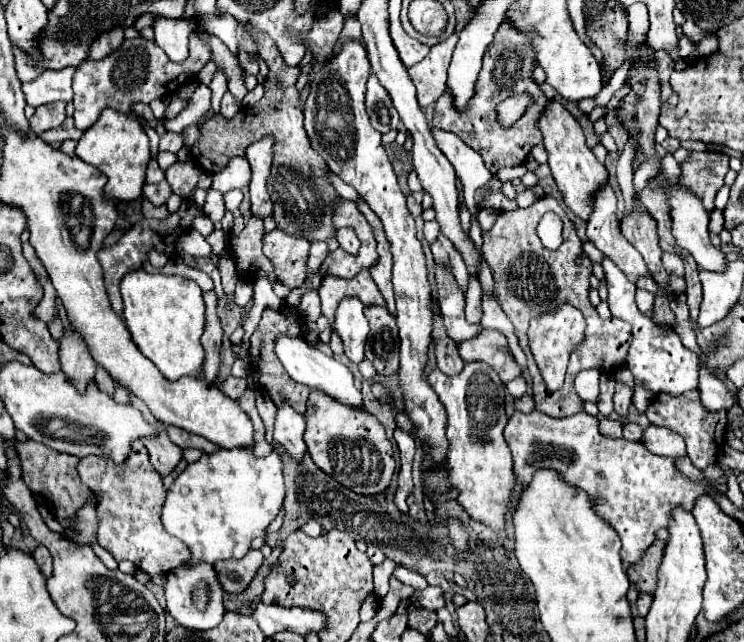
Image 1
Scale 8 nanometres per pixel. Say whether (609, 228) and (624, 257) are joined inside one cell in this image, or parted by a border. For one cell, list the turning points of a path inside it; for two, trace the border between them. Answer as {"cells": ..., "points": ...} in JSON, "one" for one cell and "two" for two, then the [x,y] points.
{"cells":"one","points":[[617,242]]}

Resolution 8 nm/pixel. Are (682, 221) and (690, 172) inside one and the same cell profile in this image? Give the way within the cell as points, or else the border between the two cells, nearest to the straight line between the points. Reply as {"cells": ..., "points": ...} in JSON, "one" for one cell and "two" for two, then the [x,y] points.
{"cells":"two","points":[[680,164],[679,185],[682,185],[684,190],[694,193],[710,214]]}

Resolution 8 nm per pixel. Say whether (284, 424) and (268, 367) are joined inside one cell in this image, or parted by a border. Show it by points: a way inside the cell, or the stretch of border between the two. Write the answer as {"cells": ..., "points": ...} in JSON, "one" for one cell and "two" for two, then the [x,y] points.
{"cells":"two","points":[[275,403],[281,397],[287,398],[297,413],[305,415]]}

